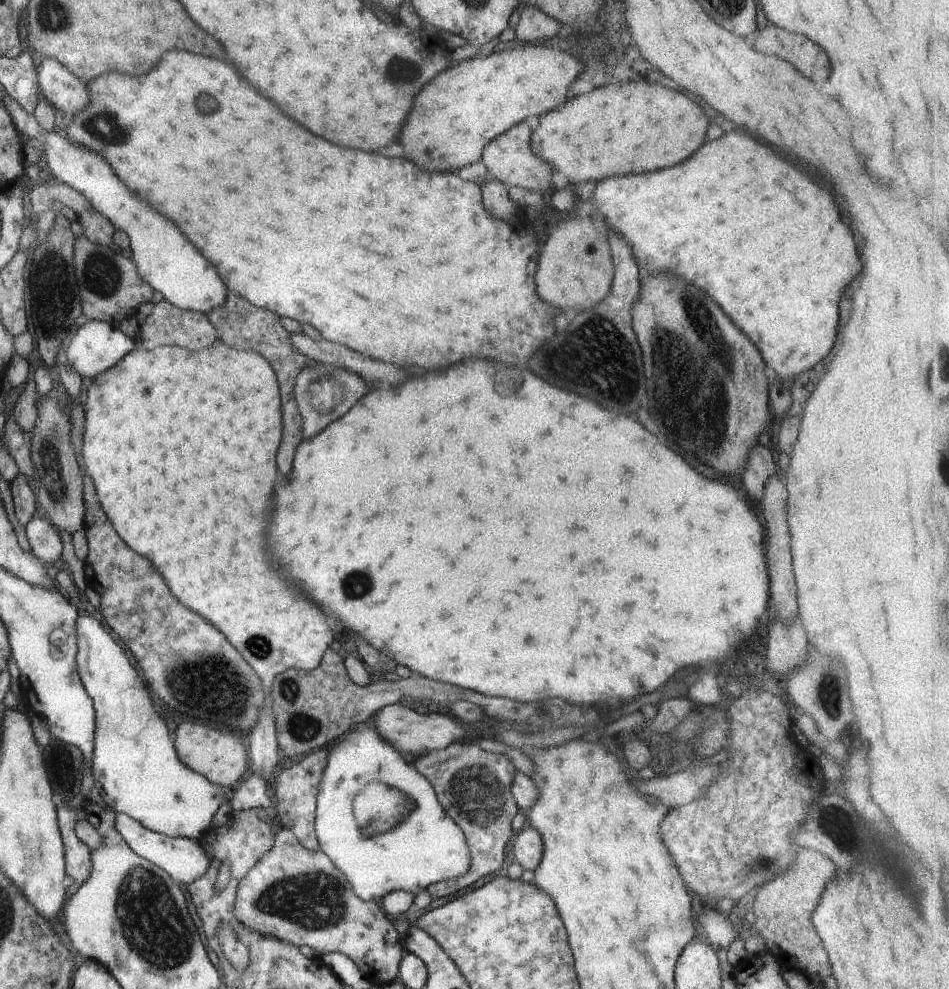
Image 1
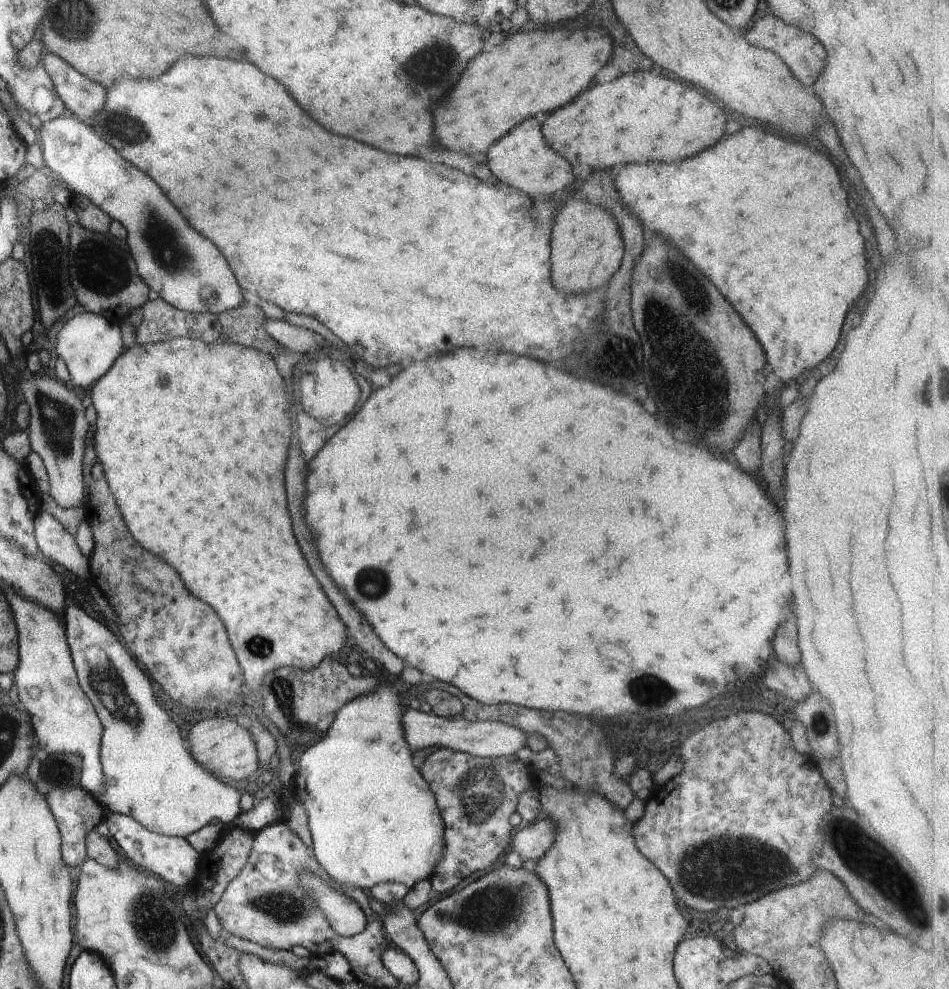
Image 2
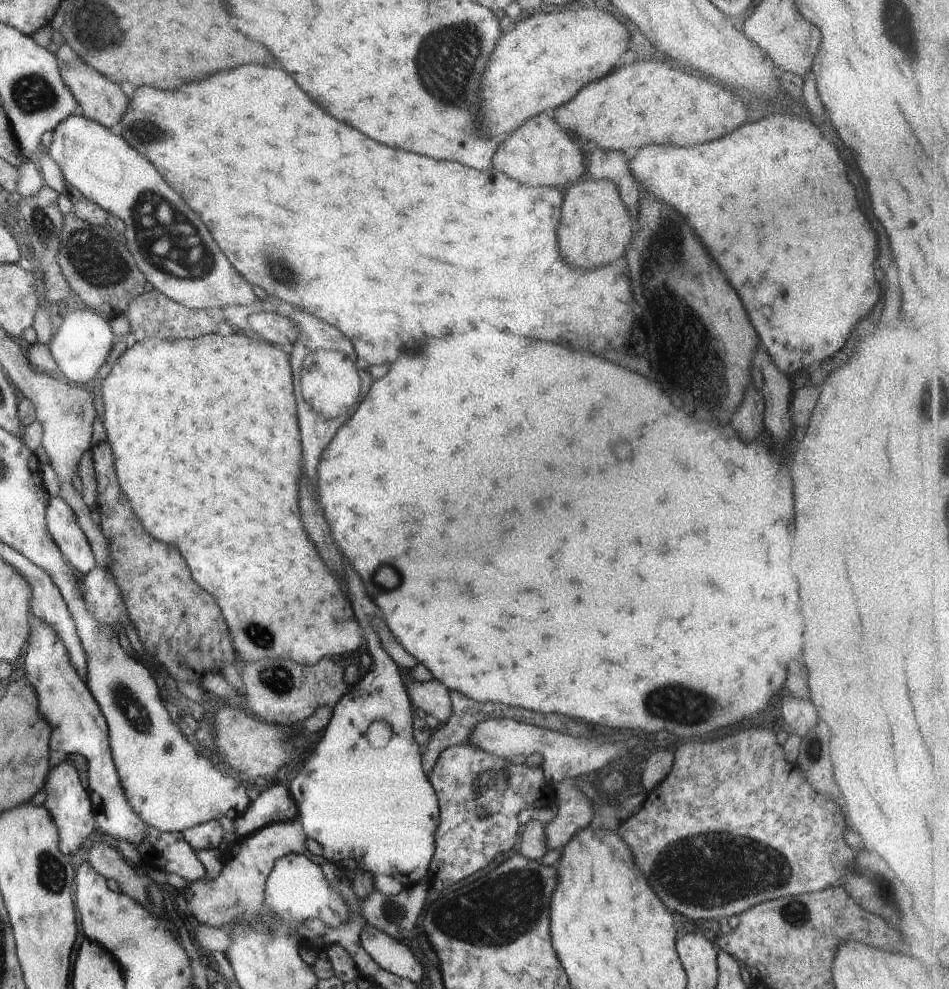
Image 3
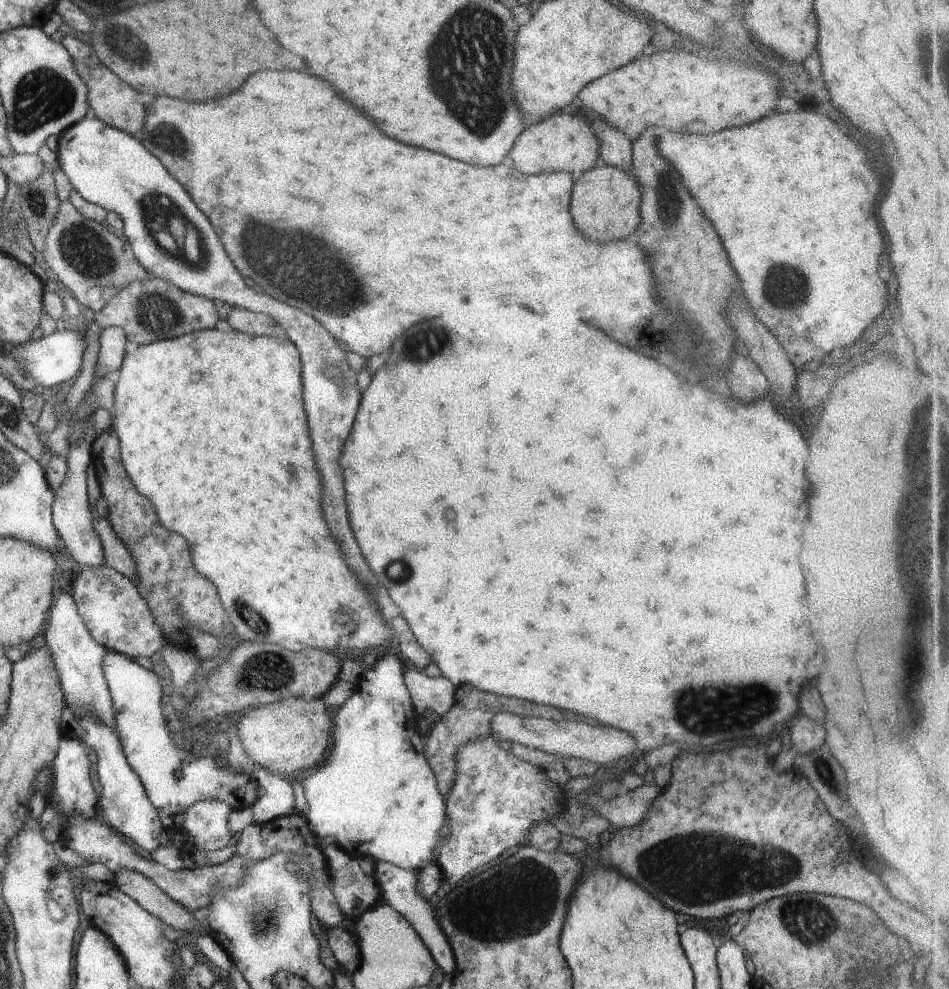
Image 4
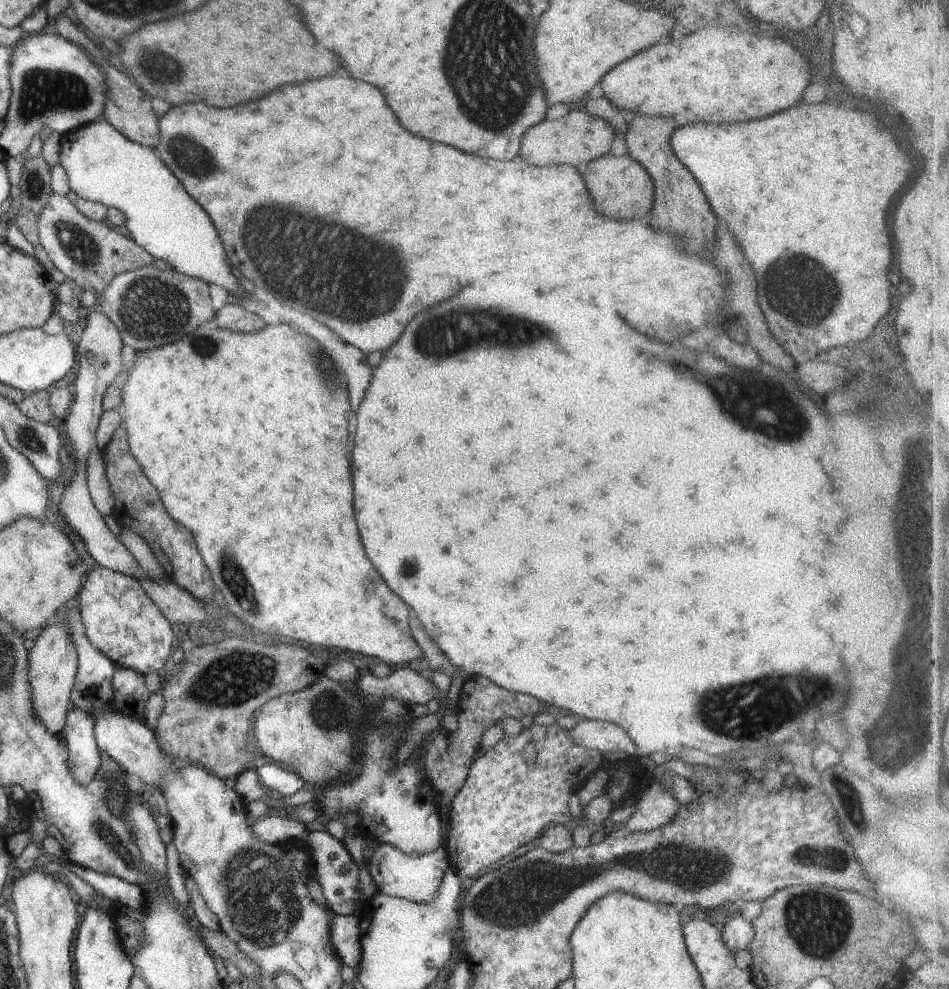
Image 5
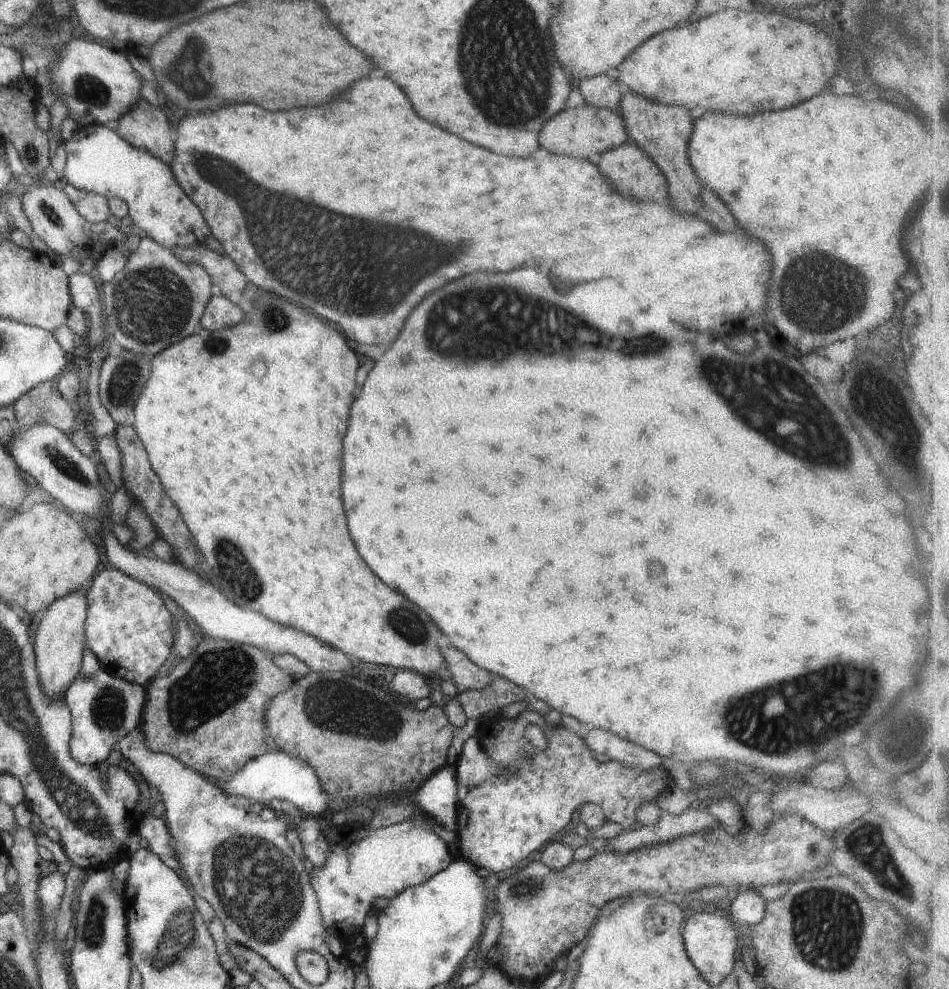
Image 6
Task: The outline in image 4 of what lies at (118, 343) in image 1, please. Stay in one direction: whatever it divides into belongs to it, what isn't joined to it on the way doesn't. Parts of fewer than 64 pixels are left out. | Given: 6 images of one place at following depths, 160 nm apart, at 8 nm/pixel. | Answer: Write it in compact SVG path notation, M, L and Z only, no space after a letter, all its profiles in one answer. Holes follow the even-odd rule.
M55 330L49 336L37 340L29 340L22 346L13 348L7 347L9 354L23 364L23 369L27 375L30 375L39 386L46 388L55 388L57 385L74 378L80 373L82 366L82 356L86 350L86 337L80 331Z

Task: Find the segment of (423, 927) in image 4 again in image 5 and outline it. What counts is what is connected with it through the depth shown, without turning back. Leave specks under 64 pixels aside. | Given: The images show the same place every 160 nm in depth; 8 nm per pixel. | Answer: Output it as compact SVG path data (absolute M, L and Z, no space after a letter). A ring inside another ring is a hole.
M378 846L372 862L368 864L368 872L377 885L378 892L413 903L426 904L436 896L448 866L450 864L444 847L428 853L428 856L420 855L412 858L412 856L404 856L392 846Z

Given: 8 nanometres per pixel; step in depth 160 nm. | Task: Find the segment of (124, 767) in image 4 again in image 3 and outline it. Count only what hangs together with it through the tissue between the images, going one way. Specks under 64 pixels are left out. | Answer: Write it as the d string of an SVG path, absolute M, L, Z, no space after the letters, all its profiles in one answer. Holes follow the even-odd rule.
M48 625L32 626L27 644L23 646L22 674L37 694L40 716L48 723L51 735L49 747L62 754L82 754L88 763L88 789L96 827L103 834L110 834L123 844L139 845L146 838L147 824L130 808L121 789L119 778L110 754L107 722L98 703L86 686L85 680L69 661L68 649Z

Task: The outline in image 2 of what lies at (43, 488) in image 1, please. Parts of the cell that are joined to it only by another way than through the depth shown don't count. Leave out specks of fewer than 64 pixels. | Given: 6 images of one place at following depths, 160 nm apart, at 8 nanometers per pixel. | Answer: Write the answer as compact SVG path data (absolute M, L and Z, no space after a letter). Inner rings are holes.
M21 371L17 375L16 386L22 392L24 401L29 406L31 419L29 422L29 441L31 450L42 458L42 464L46 469L49 478L48 494L52 500L62 506L62 508L78 508L84 506L85 502L85 482L83 481L82 459L85 447L85 432L90 428L86 419L85 408L82 400L74 394L68 385L58 382L46 376L46 374L26 374Z

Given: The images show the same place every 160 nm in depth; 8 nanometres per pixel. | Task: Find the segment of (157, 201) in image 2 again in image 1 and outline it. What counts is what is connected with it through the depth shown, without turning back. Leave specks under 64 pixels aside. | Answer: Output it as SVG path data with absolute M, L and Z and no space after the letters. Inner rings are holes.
M4 95L1 101L20 134L44 146L42 165L48 167L59 181L78 190L93 210L108 218L116 229L126 232L138 275L154 291L160 292L164 301L180 310L204 315L226 302L228 286L218 276L214 264L208 262L170 220L160 216L138 194L128 190L100 154L72 142L65 134L57 134L58 128L52 131L42 129L33 115L28 114L10 95Z

